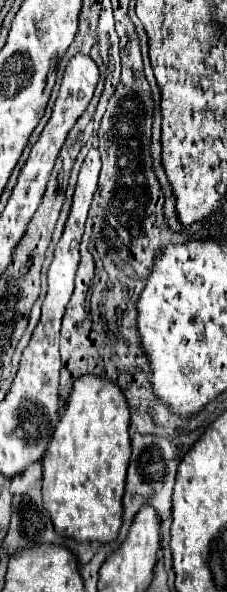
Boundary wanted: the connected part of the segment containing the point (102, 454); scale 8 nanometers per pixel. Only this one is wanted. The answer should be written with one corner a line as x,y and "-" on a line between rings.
85,374
73,384
73,392
61,420
55,426
53,440
43,462
43,506
51,514
55,532
77,542
113,542
123,522
123,492
127,478
127,464
131,458
129,440
129,406
117,384
111,380

